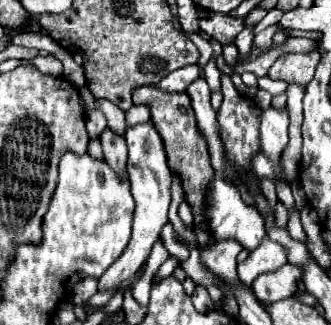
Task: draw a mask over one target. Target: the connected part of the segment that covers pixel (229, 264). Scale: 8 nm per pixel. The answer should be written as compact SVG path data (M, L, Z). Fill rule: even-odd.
M222 240L200 248L200 260L216 276L232 280L232 284L240 284L240 280L236 280L236 256L240 250L242 246L236 240Z

